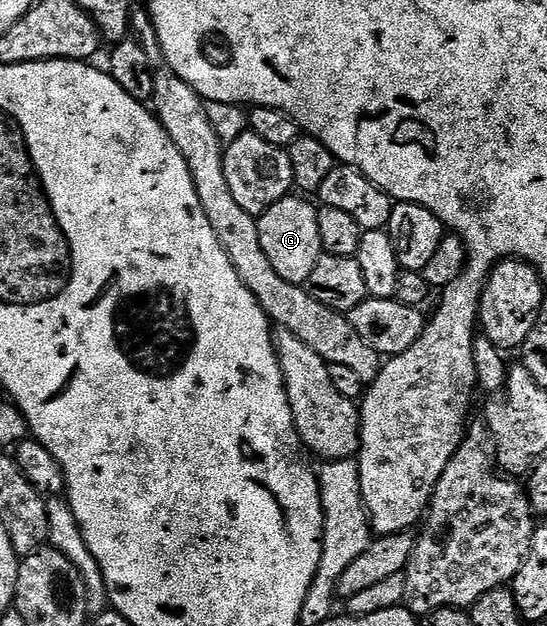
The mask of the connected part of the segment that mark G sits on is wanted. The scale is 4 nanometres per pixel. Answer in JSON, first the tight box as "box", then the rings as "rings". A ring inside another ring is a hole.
{"box":[257,193,322,285],"rings":[[[290,193],[284,199],[275,201],[271,209],[264,211],[257,219],[259,229],[259,245],[263,253],[267,253],[267,261],[271,261],[271,269],[283,277],[283,281],[304,285],[311,277],[311,269],[322,257],[318,208],[308,203],[308,198],[298,197]],[[301,198],[301,199],[296,199]]]}

